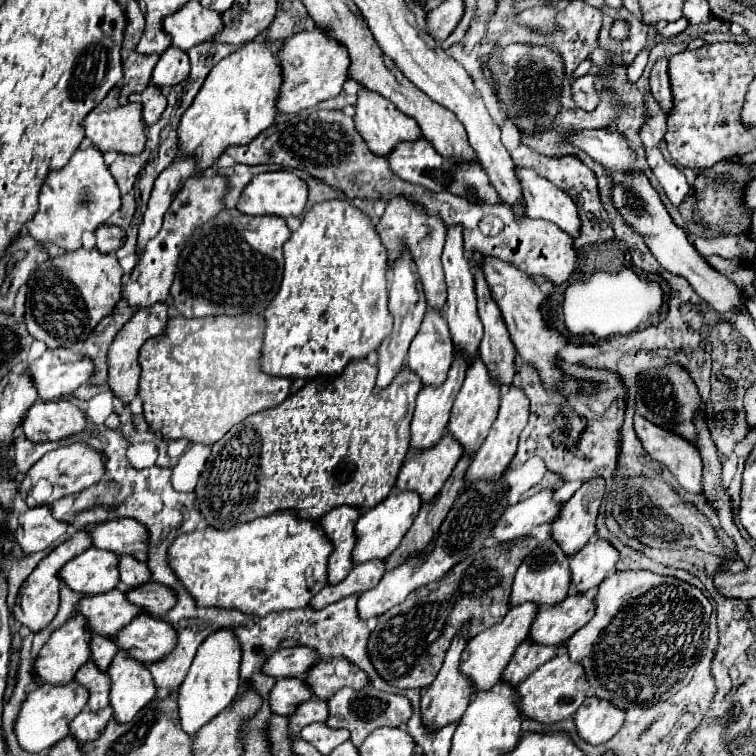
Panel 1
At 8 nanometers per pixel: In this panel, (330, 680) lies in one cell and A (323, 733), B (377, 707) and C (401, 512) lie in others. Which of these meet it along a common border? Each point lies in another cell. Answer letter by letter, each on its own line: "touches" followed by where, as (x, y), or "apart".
A: apart
B: touches (344, 687)
C: apart

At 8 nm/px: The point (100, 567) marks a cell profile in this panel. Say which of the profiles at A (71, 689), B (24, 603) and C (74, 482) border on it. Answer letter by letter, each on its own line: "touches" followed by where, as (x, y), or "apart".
A: apart
B: touches (69, 560)
C: apart

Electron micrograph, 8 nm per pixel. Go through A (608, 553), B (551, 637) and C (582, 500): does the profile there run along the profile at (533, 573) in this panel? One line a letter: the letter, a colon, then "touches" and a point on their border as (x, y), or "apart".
A: touches (570, 574)
B: touches (555, 604)
C: touches (560, 547)

